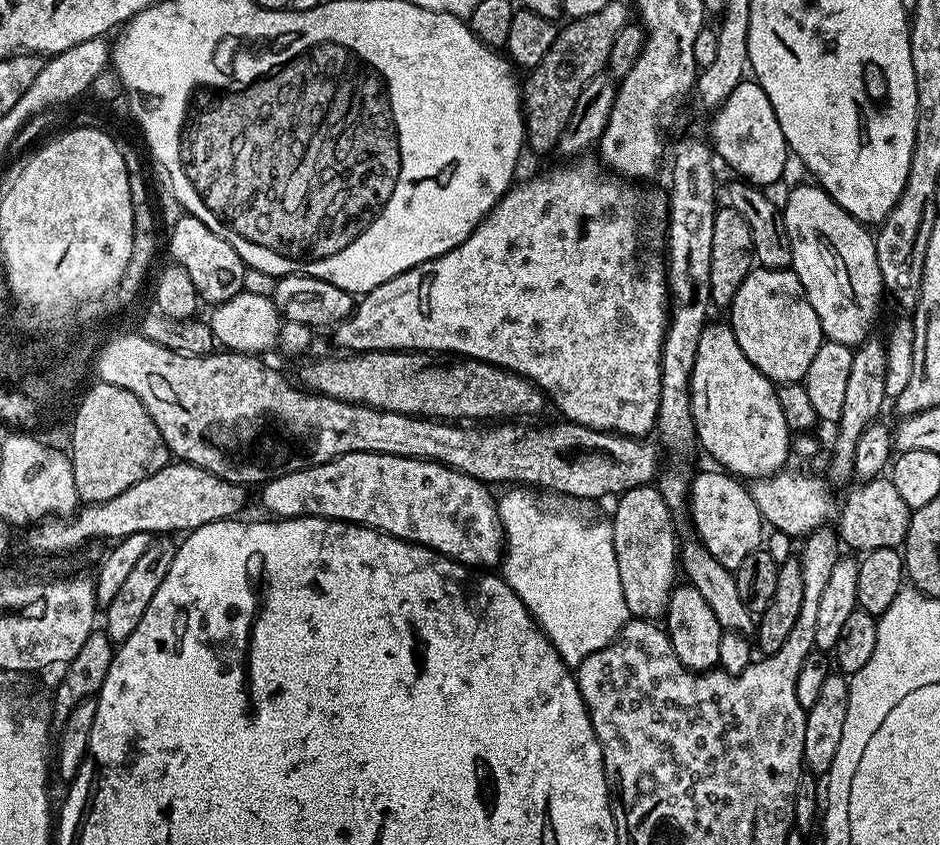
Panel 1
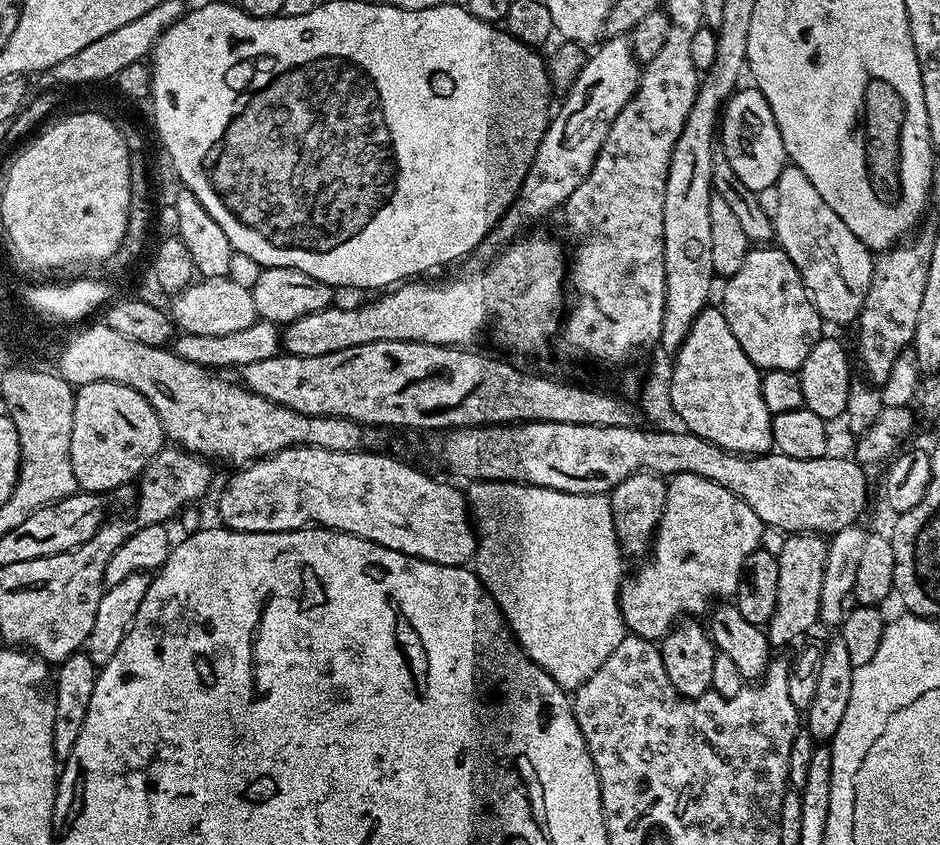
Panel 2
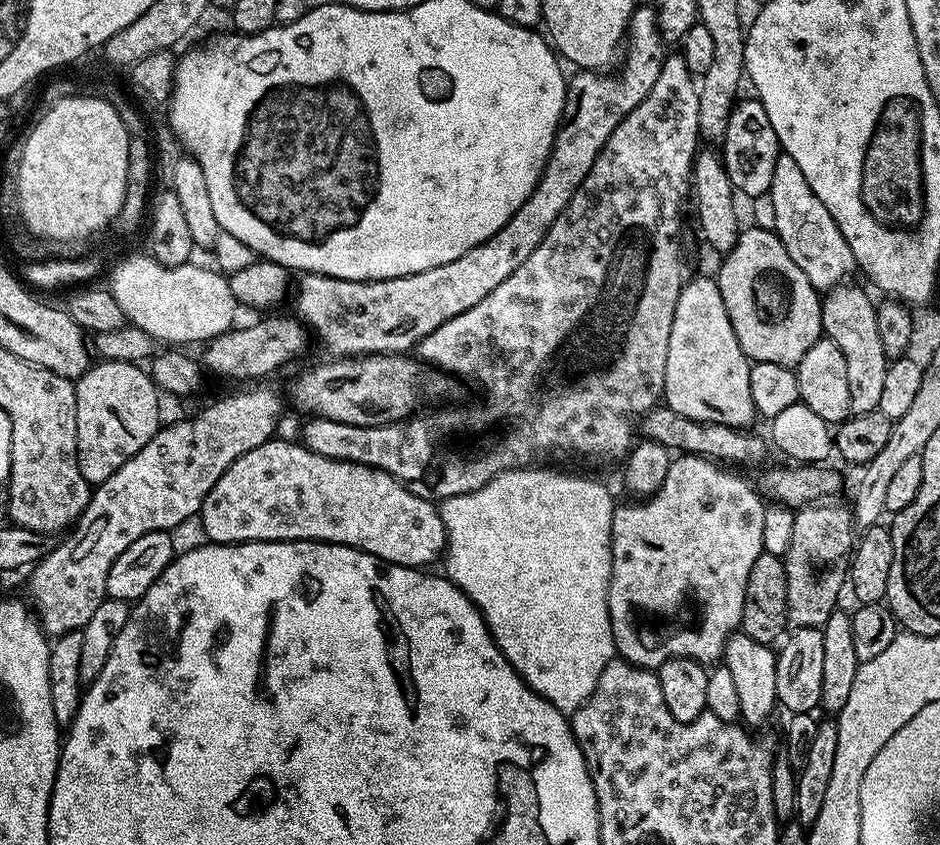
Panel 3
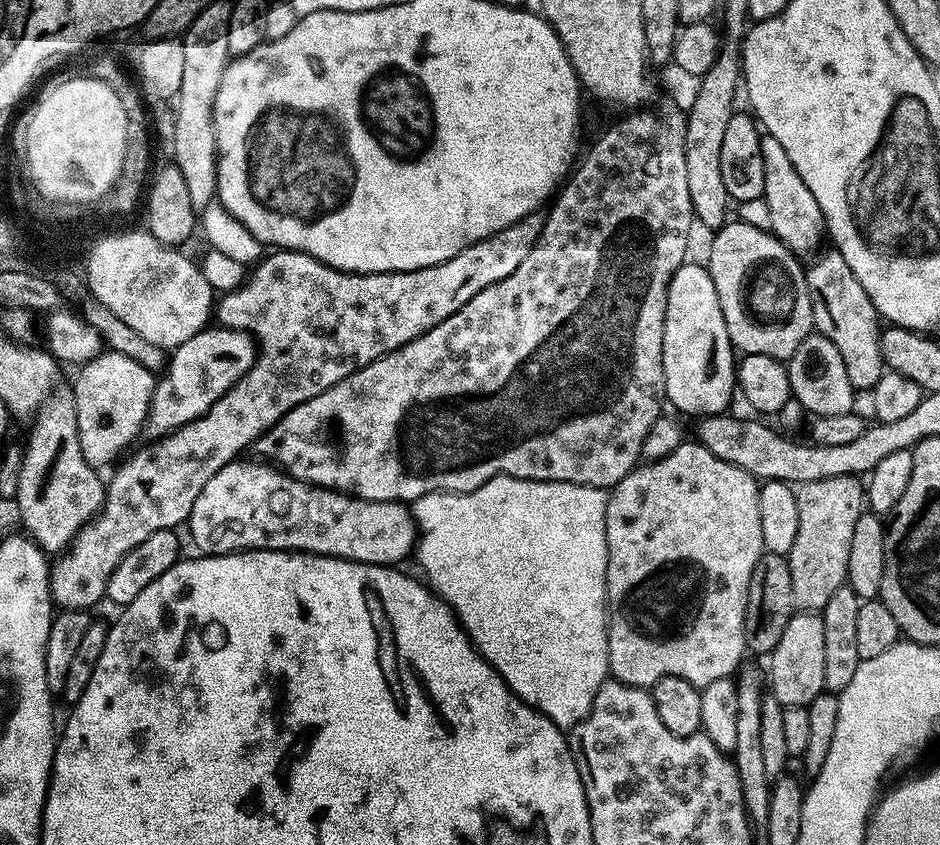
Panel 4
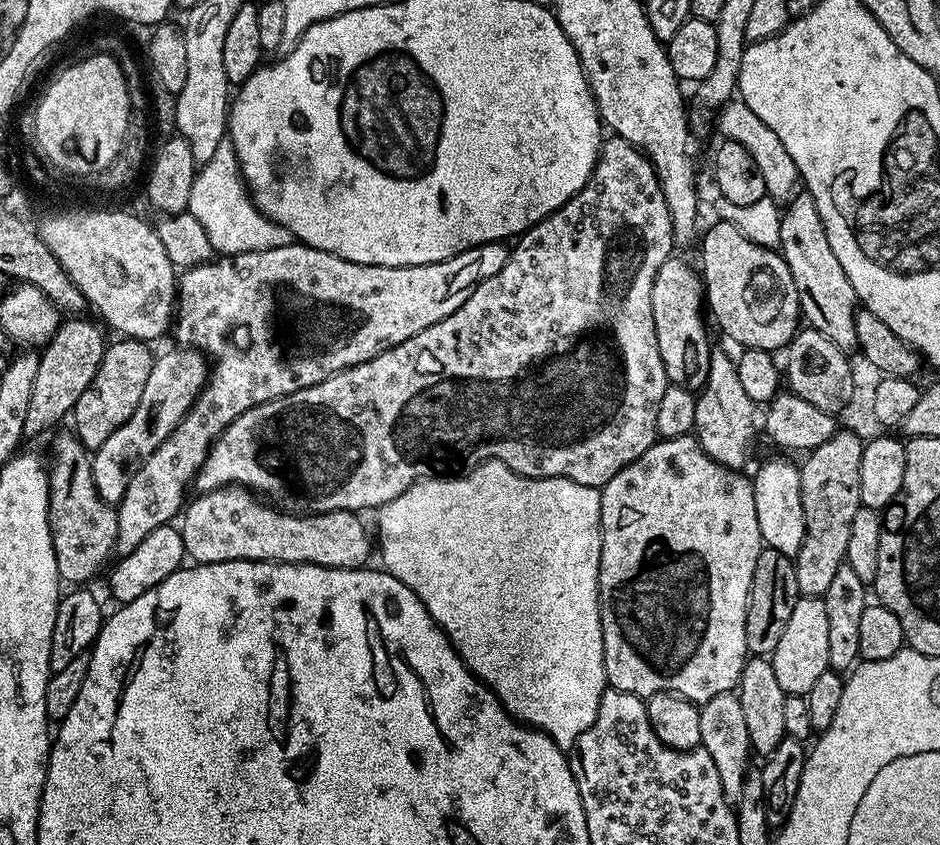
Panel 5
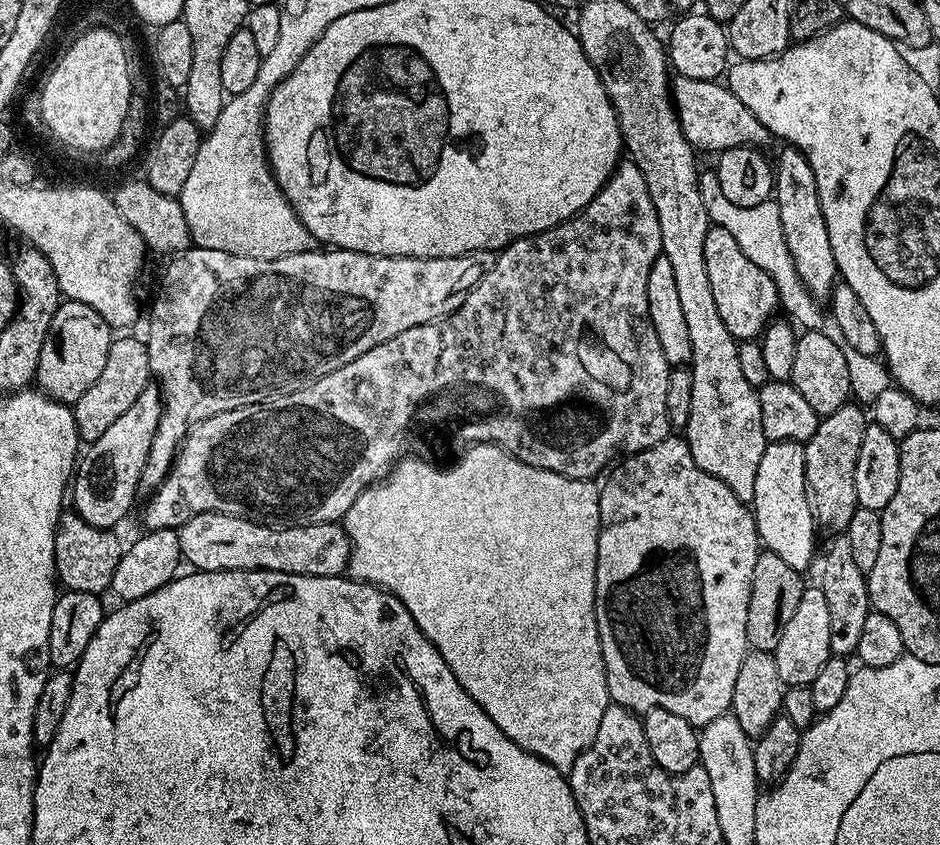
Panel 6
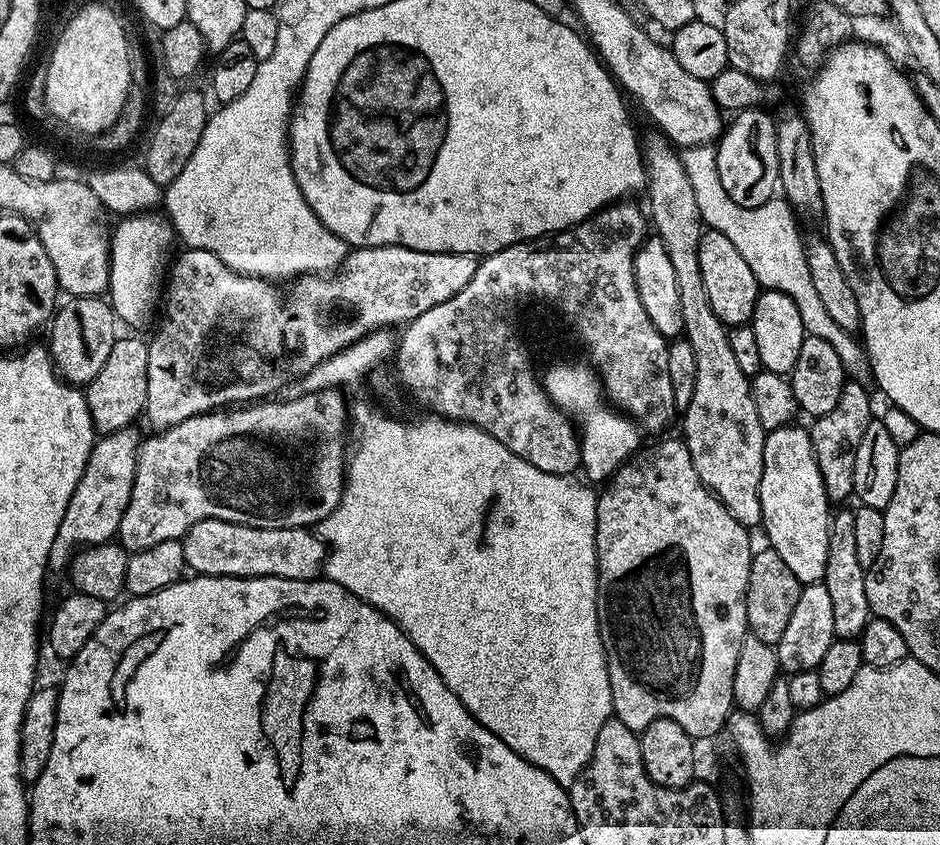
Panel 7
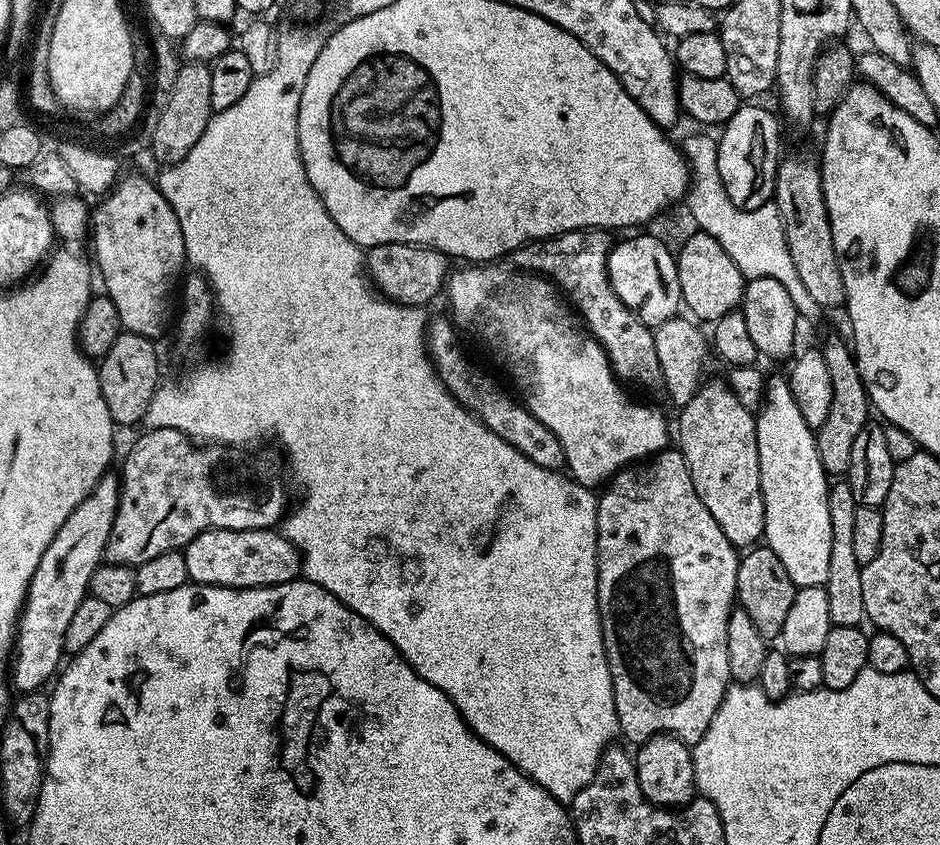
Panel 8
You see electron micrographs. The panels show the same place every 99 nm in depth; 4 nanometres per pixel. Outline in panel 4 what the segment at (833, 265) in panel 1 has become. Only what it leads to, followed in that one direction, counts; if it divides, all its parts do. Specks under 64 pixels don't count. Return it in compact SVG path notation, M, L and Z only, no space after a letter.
M761 135L760 145L764 171L763 199L767 200L770 206L770 231L791 252L795 252L797 257L804 258L807 252L815 253L821 247L819 244L825 243L824 215L818 202L814 202L814 194L806 190L806 182L798 178L798 170L794 170L794 162L790 162L790 157L786 154L786 149L779 144L778 138Z

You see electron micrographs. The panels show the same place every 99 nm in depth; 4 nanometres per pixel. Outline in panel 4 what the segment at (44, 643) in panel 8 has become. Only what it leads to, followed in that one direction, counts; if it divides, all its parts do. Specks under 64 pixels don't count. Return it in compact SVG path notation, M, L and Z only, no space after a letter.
M223 326L203 328L194 334L194 338L186 338L182 346L171 349L166 367L156 382L143 435L148 436L149 441L160 440L183 424L194 422L206 414L206 410L210 410L226 390L233 388L250 371L257 351L258 345L250 333Z

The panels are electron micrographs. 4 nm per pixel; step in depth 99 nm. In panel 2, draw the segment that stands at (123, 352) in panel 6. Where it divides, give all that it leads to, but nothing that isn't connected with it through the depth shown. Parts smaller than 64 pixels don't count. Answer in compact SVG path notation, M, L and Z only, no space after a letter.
M103 380L79 385L75 389L74 430L70 434L70 466L74 466L74 478L77 489L85 492L109 494L115 488L128 484L137 479L144 467L165 447L166 437L164 427L160 425L158 414L146 402L138 390L125 384Z

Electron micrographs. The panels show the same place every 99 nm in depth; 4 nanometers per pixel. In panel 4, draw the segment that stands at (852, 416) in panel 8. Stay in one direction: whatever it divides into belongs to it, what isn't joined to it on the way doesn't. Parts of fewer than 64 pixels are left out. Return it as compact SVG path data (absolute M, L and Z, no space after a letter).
M855 476L822 478L818 482L806 482L795 489L798 502L798 534L794 534L794 546L788 551L790 583L794 585L794 602L802 612L821 613L834 590L845 587L850 562L850 542L854 539L854 525L866 508L866 488Z

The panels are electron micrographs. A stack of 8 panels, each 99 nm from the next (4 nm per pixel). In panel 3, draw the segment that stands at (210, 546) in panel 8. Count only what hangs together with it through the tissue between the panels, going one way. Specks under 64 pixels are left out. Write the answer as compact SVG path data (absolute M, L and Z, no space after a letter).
M273 438L268 440L262 446L258 446L254 450L250 450L246 454L242 454L242 458L238 458L229 466L222 474L222 478L218 478L218 482L214 482L214 486L210 490L210 494L206 494L204 504L199 510L198 521L204 527L204 532L209 541L213 544L244 544L247 540L321 540L327 544L341 544L342 546L350 546L362 550L366 554L374 554L378 558L382 558L391 564L401 564L407 568L423 569L424 564L432 564L441 559L442 553L445 551L448 543L448 535L444 529L444 523L440 517L440 509L435 503L426 498L422 498L418 494L414 494L409 485L402 480L395 480L390 474L386 474L377 468L371 468L365 464L355 464L349 460L335 460L334 458L326 458L322 454L312 452L309 448L304 447L303 443L296 442L291 444L288 440L280 440L281 438Z

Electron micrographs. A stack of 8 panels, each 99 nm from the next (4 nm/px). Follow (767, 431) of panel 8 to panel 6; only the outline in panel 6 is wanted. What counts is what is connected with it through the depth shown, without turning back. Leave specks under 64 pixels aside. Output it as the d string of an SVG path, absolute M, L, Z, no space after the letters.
M774 440L765 446L762 462L758 462L754 498L750 507L756 518L761 545L767 551L778 554L778 558L794 566L796 572L803 573L804 568L811 566L812 555L816 552L818 525L812 514L812 503L808 501L803 443L795 440Z

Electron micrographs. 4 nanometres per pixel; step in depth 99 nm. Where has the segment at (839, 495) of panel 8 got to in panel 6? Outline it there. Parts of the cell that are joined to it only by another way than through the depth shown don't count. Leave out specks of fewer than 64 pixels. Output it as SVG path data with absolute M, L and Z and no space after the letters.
M847 534L831 537L824 552L824 569L820 572L818 587L826 594L826 607L830 610L830 650L834 656L851 657L855 653L866 622L866 614L873 611L868 597L868 578L858 570Z

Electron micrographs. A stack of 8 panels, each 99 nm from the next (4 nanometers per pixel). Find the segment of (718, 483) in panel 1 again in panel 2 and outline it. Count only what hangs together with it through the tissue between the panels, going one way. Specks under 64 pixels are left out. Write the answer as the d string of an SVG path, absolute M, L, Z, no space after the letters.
M678 474L667 485L666 506L650 549L652 561L640 576L627 577L620 586L625 629L657 642L677 620L703 617L714 602L735 597L746 558L760 547L760 535L765 530L758 514L742 498L710 478Z

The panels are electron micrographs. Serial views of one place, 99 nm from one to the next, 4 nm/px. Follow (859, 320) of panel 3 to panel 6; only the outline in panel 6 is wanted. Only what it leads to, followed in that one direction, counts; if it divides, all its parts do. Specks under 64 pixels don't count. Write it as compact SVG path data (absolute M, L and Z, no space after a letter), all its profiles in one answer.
M791 146L781 147L781 152L774 156L774 199L778 206L778 215L782 218L782 234L786 237L786 247L790 249L790 258L794 258L794 270L806 286L806 290L817 302L827 301L832 295L832 288L838 282L834 250L830 246L830 230L826 230L826 218L822 214L822 202L818 198L818 182L814 182L814 170L802 150Z

